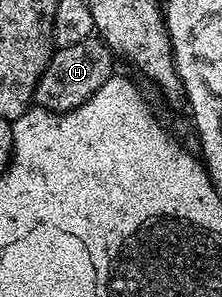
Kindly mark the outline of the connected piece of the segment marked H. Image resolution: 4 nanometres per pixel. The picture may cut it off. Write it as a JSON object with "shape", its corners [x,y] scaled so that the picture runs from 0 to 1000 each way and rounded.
{"shape":[[[405,121],[315,158],[261,162],[234,175],[225,212],[189,246],[158,296],[153,343],[198,367],[248,380],[306,380],[383,347],[514,256],[514,175],[459,138],[459,128]]]}

